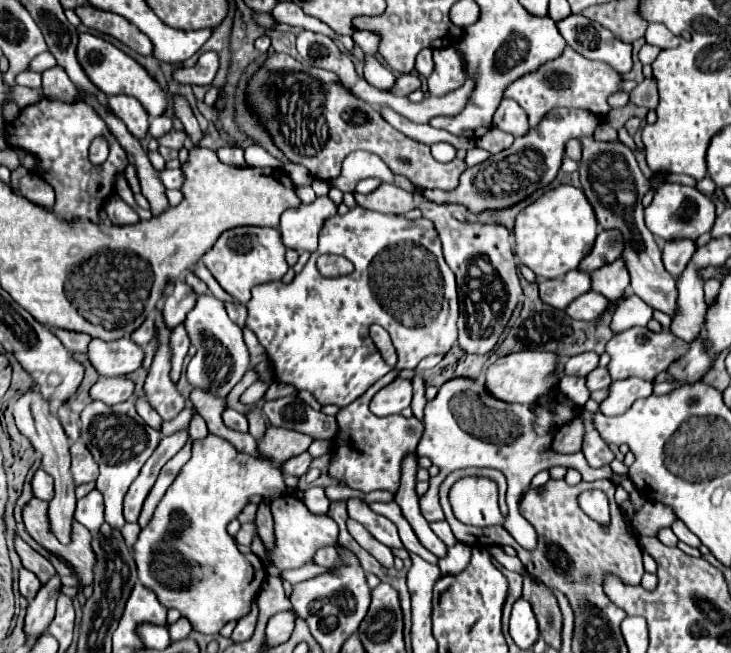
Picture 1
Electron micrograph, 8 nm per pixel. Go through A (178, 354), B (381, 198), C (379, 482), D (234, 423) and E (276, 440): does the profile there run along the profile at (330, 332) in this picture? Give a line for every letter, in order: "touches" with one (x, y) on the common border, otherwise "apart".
A: apart
B: touches (378, 212)
C: touches (361, 395)
D: apart
E: apart

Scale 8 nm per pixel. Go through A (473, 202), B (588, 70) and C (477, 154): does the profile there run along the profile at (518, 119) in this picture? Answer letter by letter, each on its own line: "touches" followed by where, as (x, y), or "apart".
A: touches (524, 134)
B: touches (521, 108)
C: apart

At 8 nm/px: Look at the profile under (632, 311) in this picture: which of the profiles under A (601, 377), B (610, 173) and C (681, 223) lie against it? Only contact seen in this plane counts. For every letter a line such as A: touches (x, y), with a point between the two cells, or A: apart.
A: apart
B: touches (643, 300)
C: apart

